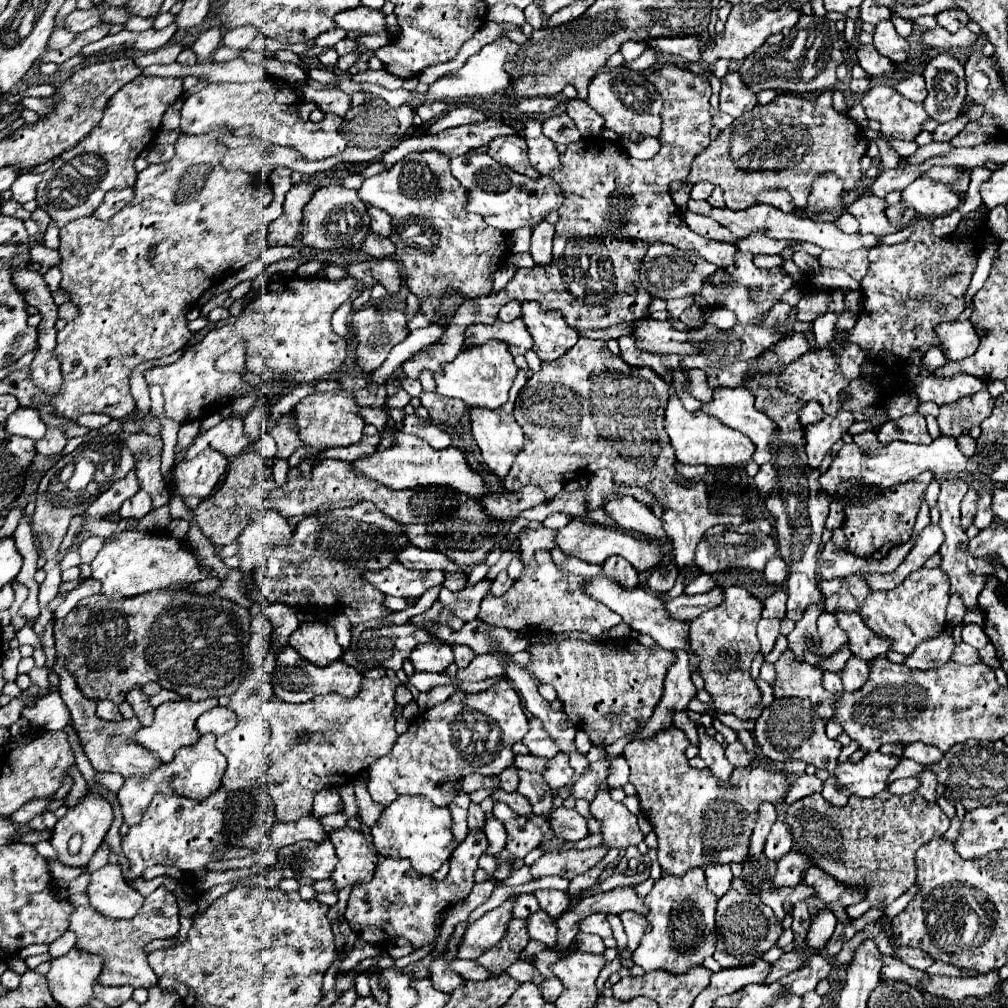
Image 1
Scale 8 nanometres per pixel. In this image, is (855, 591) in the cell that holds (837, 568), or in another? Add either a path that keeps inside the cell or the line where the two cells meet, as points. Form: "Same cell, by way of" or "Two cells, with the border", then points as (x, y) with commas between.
Two cells, with the border (819, 578), (825, 580), (834, 579), (839, 581), (841, 578), (850, 576), (851, 574), (857, 574)

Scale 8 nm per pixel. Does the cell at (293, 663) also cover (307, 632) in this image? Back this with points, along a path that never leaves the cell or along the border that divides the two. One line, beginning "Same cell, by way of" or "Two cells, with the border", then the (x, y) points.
Two cells, with the border (288, 645), (294, 648), (305, 660), (308, 660), (308, 663), (319, 666), (332, 664), (340, 659)

